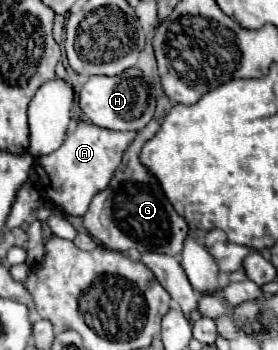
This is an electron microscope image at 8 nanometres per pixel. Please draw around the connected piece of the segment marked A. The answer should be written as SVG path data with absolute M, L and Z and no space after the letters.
M78 121L78 127L66 141L50 155L44 155L36 163L36 187L42 199L60 207L66 215L82 217L88 211L92 197L106 189L118 163L122 161L124 151L136 139L138 133L118 133L94 127L90 121Z

